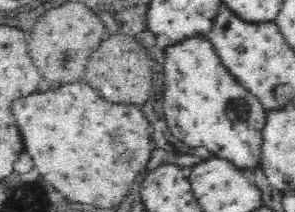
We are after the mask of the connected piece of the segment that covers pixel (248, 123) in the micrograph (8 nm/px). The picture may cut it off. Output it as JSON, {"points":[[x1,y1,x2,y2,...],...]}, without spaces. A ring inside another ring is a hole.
{"points":[[192,39,184,41,184,45,170,47,166,51,164,81,164,111,168,115,168,127,182,143,190,147,206,147,210,153,228,159,242,171,254,171,260,167,260,145,262,129,266,127,266,109,222,67,208,41]]}

